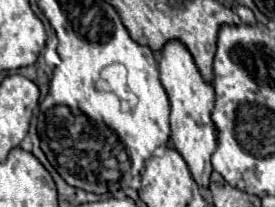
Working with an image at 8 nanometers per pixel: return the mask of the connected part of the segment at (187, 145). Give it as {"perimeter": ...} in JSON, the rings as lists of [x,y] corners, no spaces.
{"perimeter":[[[169,41],[163,45],[159,57],[159,73],[161,73],[161,83],[171,101],[171,139],[175,143],[175,149],[189,165],[189,171],[197,181],[197,185],[207,187],[213,171],[211,155],[217,149],[217,131],[215,125],[211,123],[215,91],[211,83],[207,83],[201,77],[189,49],[181,41]]]}

